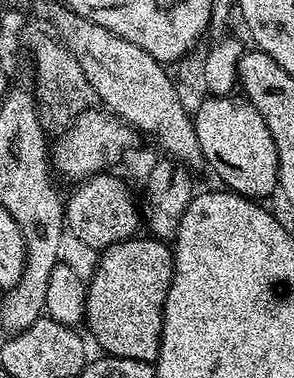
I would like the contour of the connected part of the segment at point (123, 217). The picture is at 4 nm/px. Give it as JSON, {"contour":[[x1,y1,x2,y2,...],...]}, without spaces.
{"contour":[[110,171,100,172,98,176,88,176,78,185,79,188,65,200,65,224,83,244,102,250,119,244,122,240,130,240,141,228,141,208,135,205,135,196,131,188,123,180,111,176]]}

